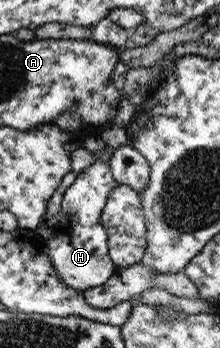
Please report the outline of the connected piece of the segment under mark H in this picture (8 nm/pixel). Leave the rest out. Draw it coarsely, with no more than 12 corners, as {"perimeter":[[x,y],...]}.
{"perimeter":[[109,161],[77,173],[46,241],[59,280],[85,291],[117,266],[101,212]]}

